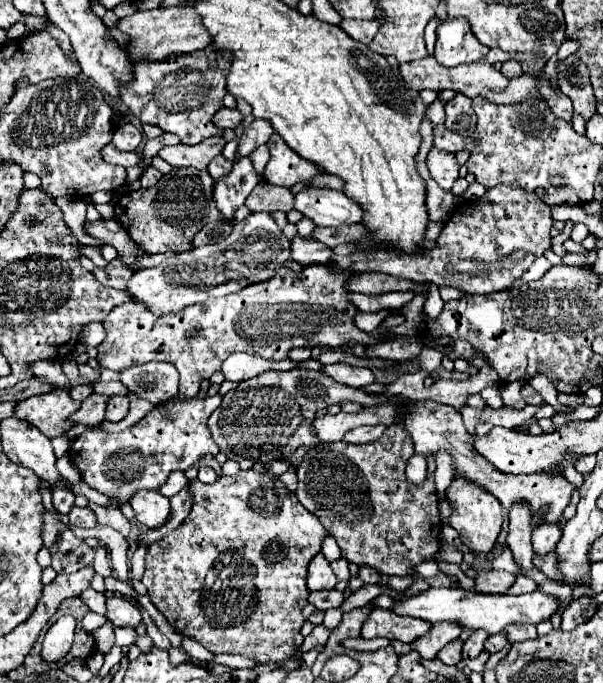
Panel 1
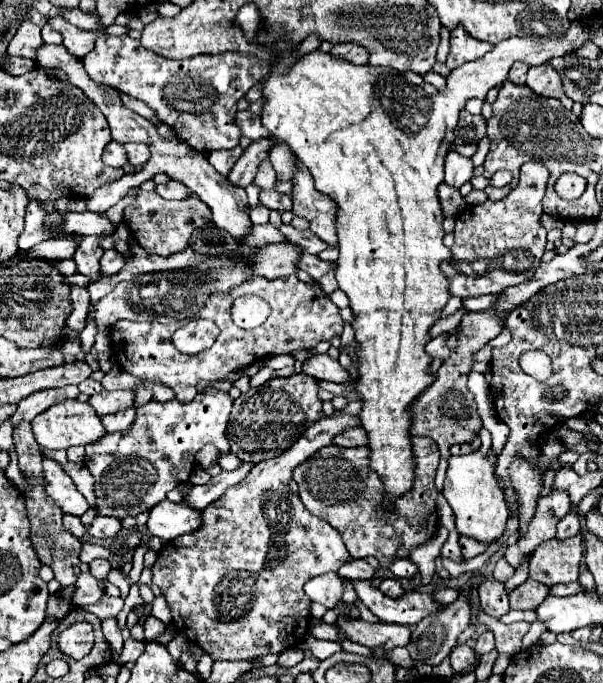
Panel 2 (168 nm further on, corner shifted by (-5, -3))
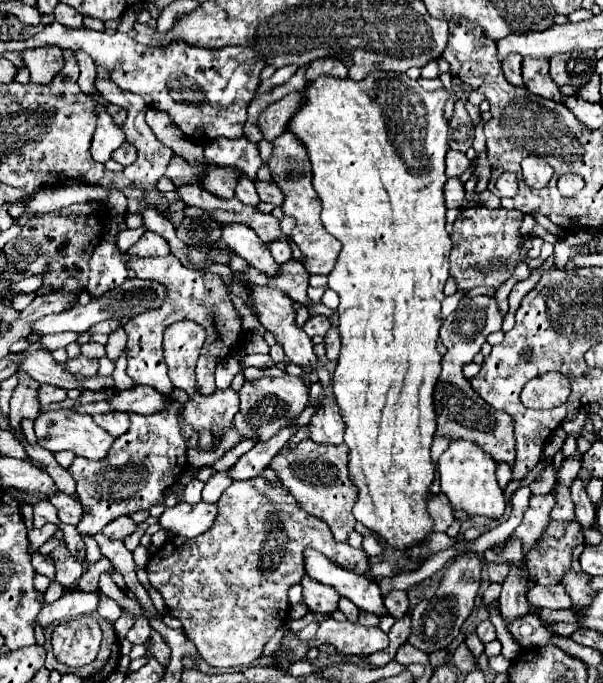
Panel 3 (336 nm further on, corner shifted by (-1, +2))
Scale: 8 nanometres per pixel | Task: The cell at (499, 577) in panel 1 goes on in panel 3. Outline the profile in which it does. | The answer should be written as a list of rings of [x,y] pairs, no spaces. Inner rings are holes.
[[[536,584],[530,592],[528,592],[528,600],[540,608],[552,608],[552,610],[568,610],[572,608],[572,600],[568,596],[568,592],[564,590],[562,584],[556,586],[540,586]]]

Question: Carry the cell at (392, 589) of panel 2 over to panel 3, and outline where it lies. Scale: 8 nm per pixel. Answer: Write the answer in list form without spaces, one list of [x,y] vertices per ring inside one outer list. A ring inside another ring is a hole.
[[[390,592],[386,598],[384,598],[384,606],[388,608],[388,614],[392,618],[402,618],[408,614],[408,596],[406,592]]]

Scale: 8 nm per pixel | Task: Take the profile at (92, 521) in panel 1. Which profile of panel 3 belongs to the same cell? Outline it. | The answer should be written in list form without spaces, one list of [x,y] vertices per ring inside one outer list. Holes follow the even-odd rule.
[[[120,516],[120,518],[112,520],[102,532],[104,532],[104,536],[108,536],[112,540],[124,540],[126,536],[136,532],[136,522],[128,516]]]

